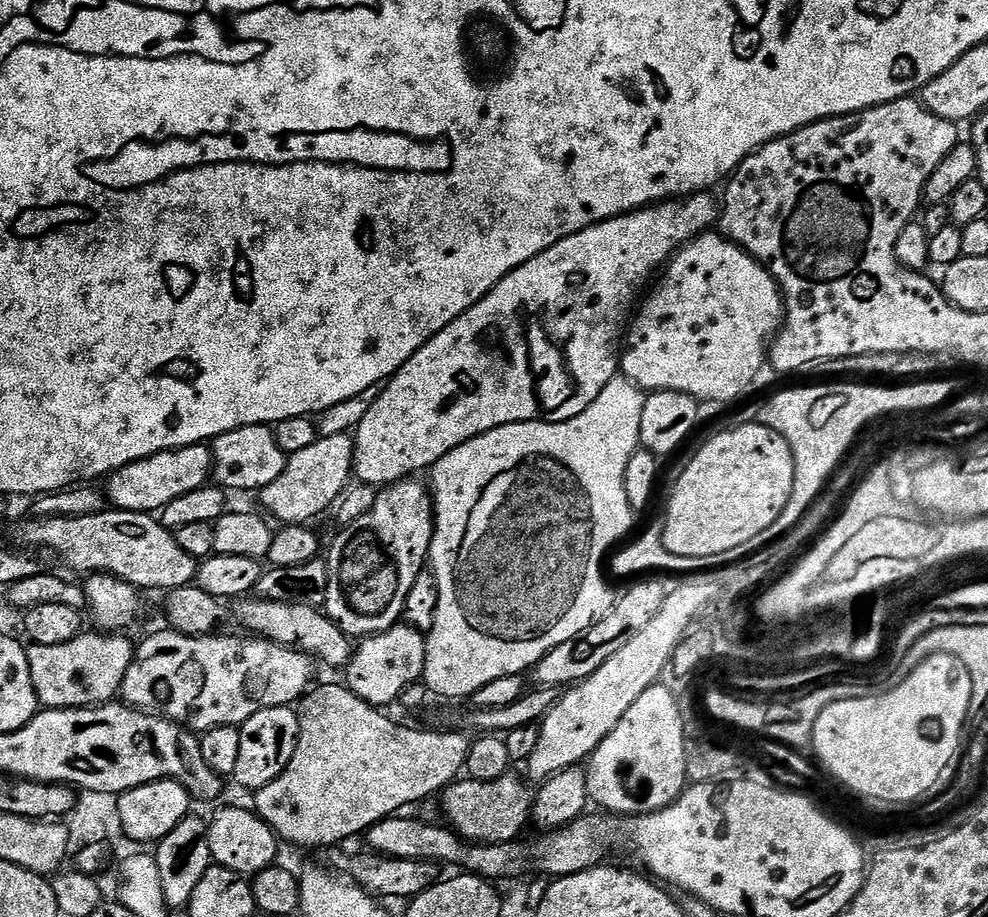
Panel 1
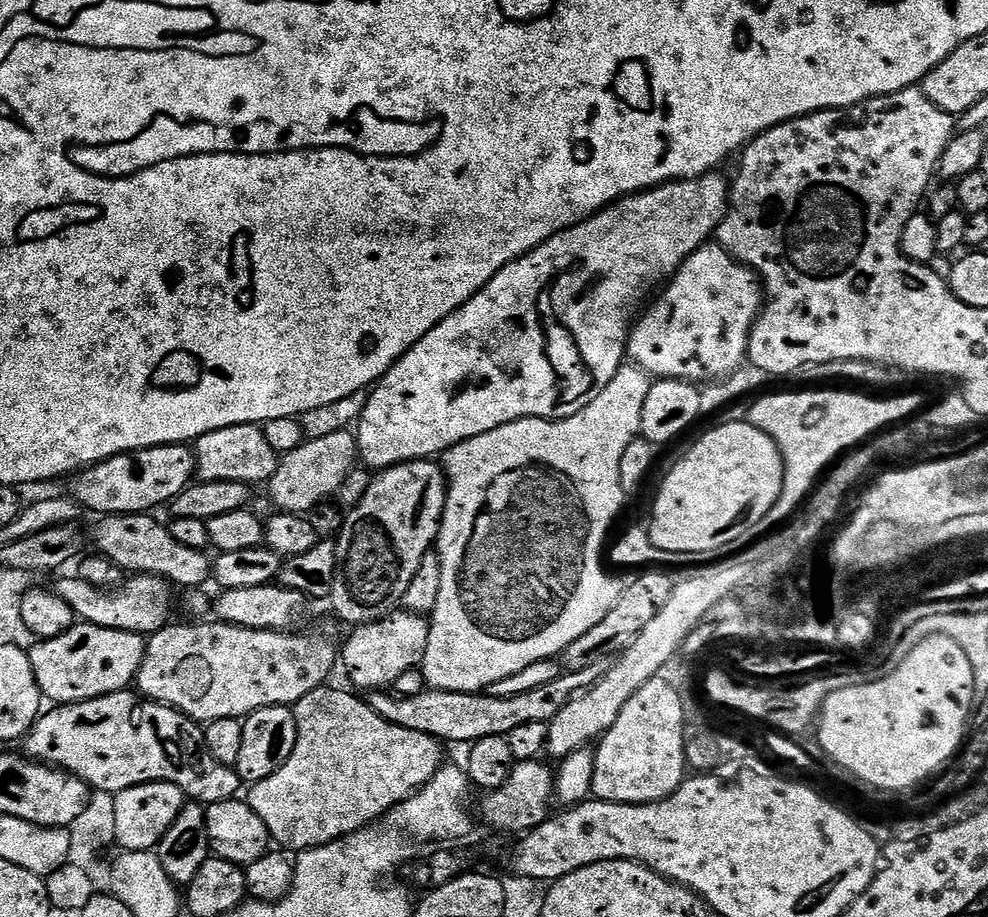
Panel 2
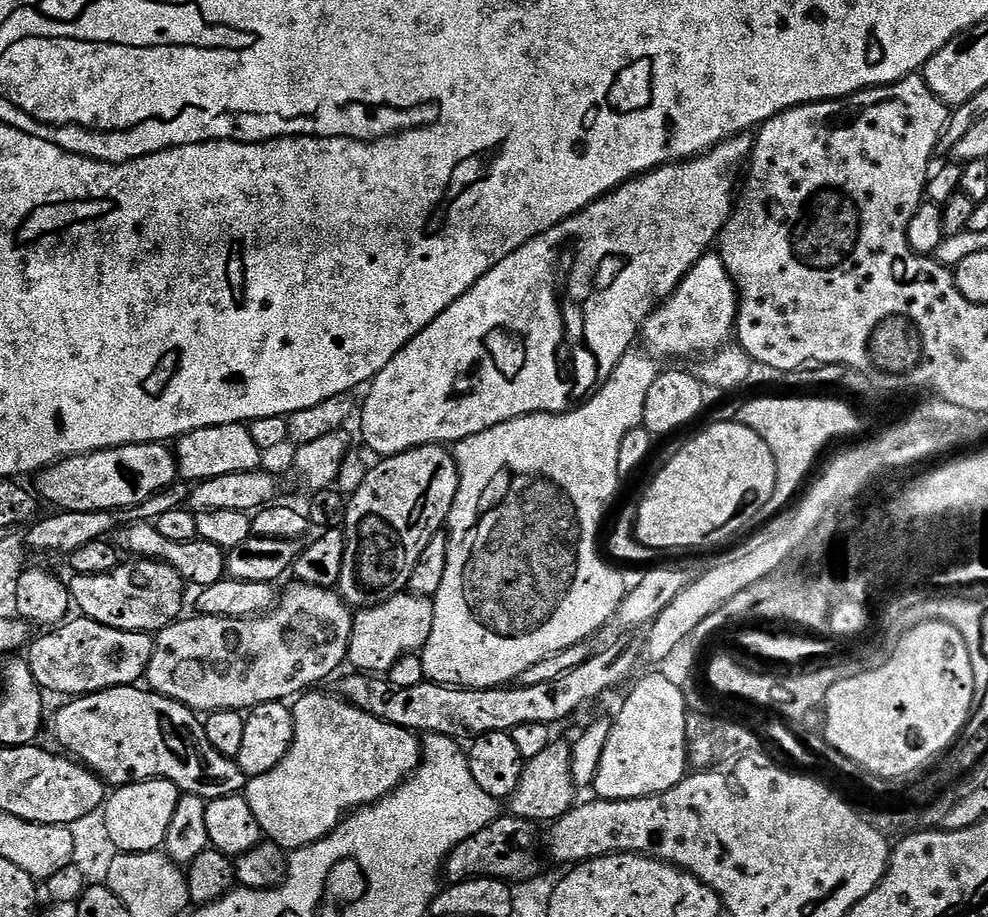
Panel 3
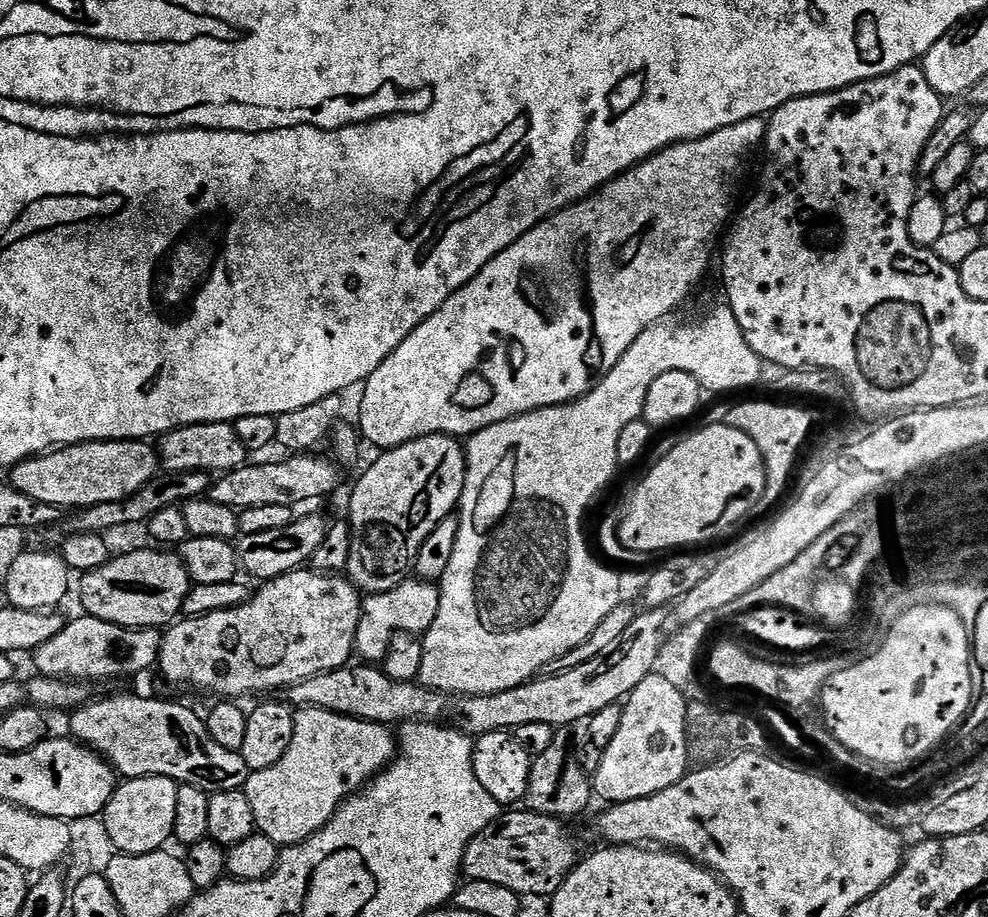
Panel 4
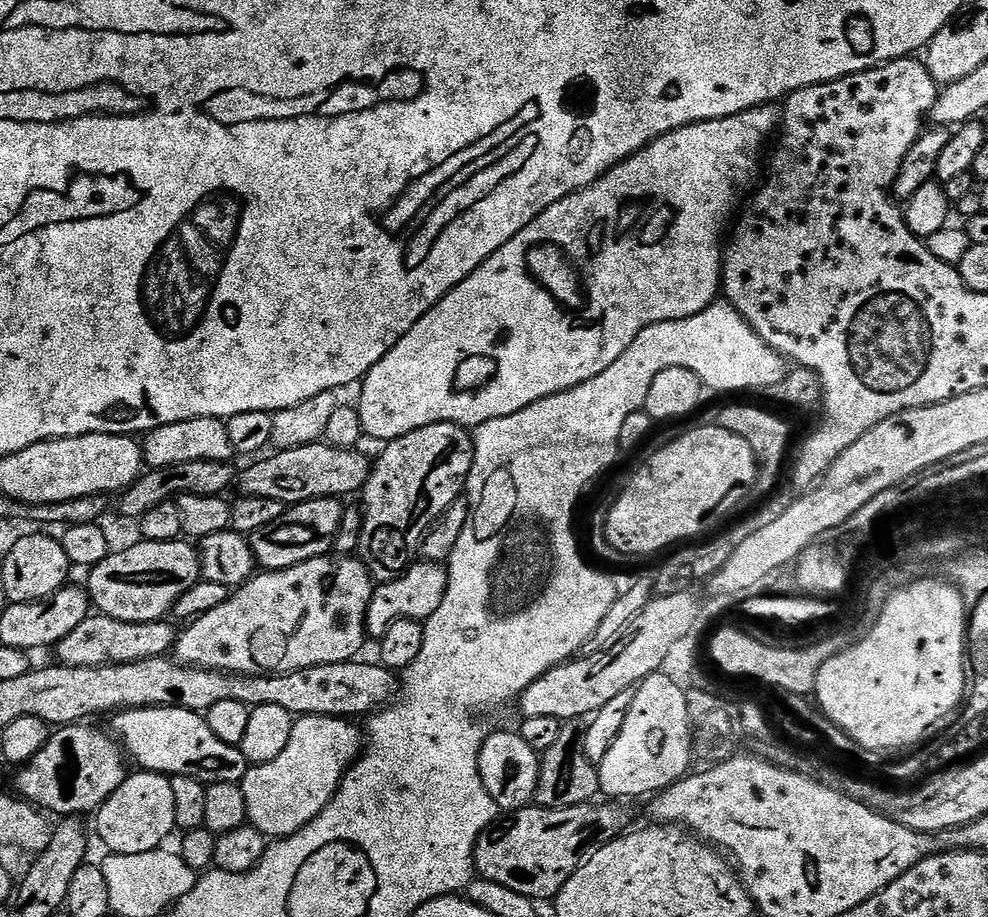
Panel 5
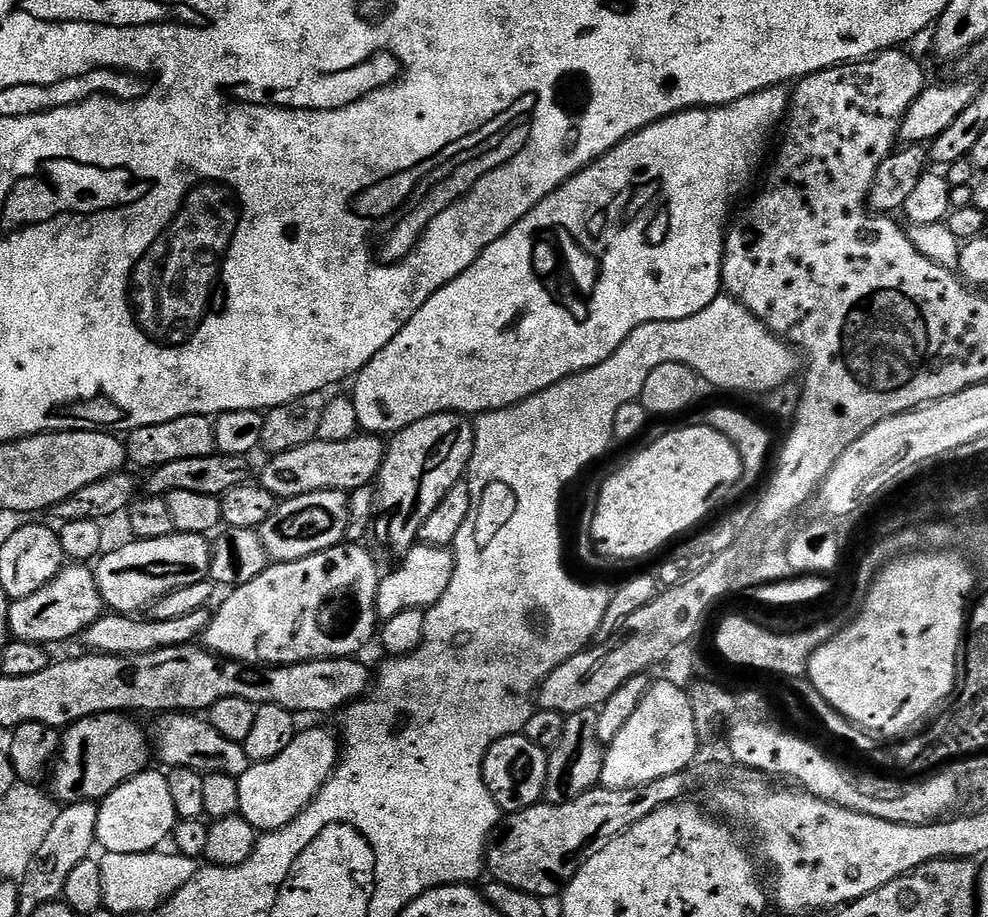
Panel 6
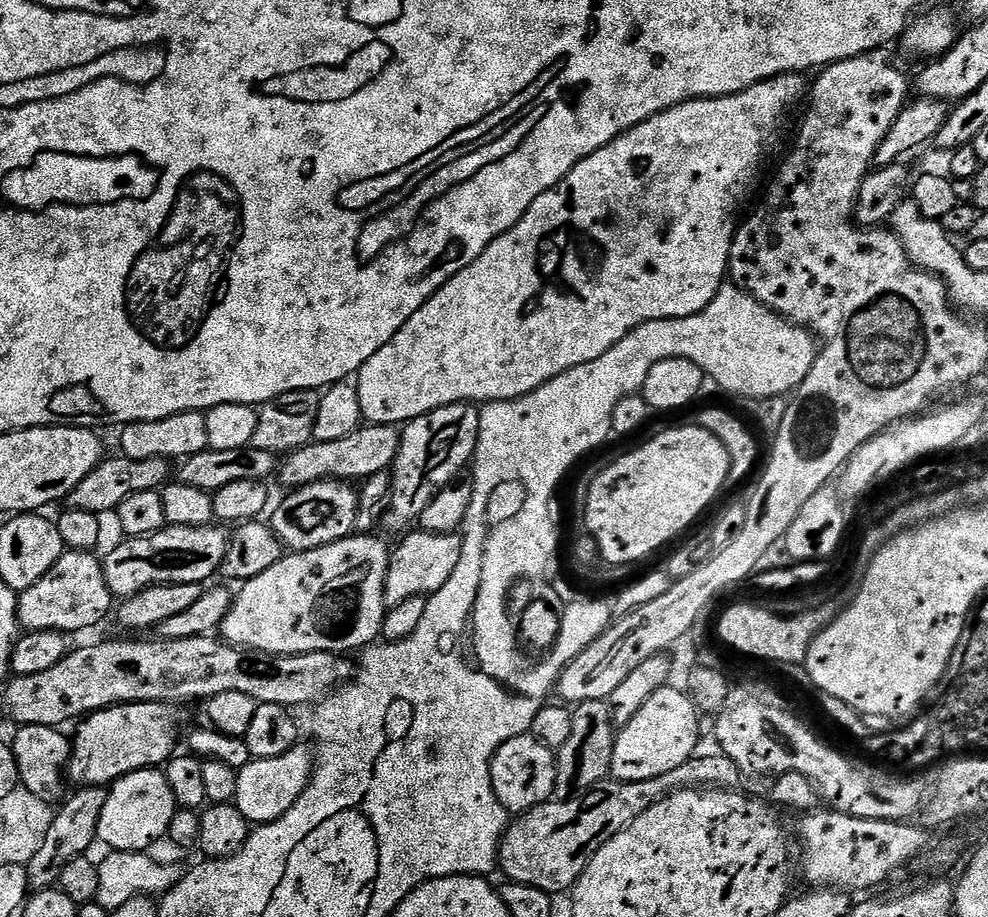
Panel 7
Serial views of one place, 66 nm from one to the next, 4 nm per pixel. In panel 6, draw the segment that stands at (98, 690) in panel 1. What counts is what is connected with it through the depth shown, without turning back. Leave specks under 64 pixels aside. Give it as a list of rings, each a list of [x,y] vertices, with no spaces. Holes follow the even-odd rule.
[[[199,608],[194,610],[194,614],[185,614],[183,618],[170,618],[169,620],[157,620],[155,618],[149,618],[149,620],[140,619],[144,618],[133,618],[128,614],[101,615],[100,619],[94,621],[82,634],[82,641],[84,640],[85,646],[88,647],[85,649],[92,652],[105,652],[106,654],[125,656],[126,654],[150,654],[150,650],[162,650],[163,648],[191,644],[197,638],[203,637],[206,626],[212,621],[212,612],[208,608]]]

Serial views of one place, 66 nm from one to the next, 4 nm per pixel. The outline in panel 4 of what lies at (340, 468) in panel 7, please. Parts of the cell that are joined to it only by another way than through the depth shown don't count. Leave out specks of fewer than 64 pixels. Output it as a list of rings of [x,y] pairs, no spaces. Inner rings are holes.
[[[292,454],[288,460],[277,464],[255,464],[249,462],[243,468],[217,475],[212,481],[210,499],[221,506],[230,506],[237,510],[254,506],[286,506],[304,504],[307,500],[316,500],[319,496],[328,496],[340,484],[341,469],[331,459],[319,460],[316,454]]]

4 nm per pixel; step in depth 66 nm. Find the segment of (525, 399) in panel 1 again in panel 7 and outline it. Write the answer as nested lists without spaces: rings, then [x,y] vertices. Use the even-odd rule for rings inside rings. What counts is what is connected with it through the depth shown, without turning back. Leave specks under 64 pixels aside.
[[[800,74],[775,76],[764,80],[761,84],[747,88],[744,92],[730,96],[715,96],[710,100],[687,100],[678,106],[668,108],[651,116],[646,122],[634,126],[630,131],[614,138],[602,150],[596,150],[578,162],[562,182],[558,182],[546,194],[542,194],[526,210],[526,214],[509,232],[502,233],[482,255],[470,266],[466,266],[454,278],[450,278],[437,290],[421,308],[360,368],[354,380],[358,394],[358,402],[362,406],[364,420],[370,424],[391,424],[403,426],[408,421],[418,418],[427,412],[438,410],[451,404],[474,404],[483,406],[499,400],[517,400],[519,396],[538,390],[546,382],[558,378],[566,370],[574,370],[574,366],[582,366],[586,362],[594,362],[594,358],[602,358],[606,350],[610,350],[626,334],[633,332],[638,326],[655,320],[670,318],[686,318],[704,312],[706,306],[720,292],[729,275],[728,255],[732,249],[732,239],[736,236],[738,219],[736,215],[740,207],[748,200],[756,179],[760,176],[760,167],[764,164],[764,155],[772,144],[772,139],[780,132],[784,119],[792,112],[796,103],[806,96],[806,80]]]

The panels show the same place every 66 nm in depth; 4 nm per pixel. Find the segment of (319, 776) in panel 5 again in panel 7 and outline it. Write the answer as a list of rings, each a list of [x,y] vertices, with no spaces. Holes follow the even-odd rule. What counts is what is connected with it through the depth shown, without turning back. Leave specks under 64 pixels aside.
[[[297,746],[286,754],[278,754],[278,758],[251,759],[245,768],[237,771],[238,790],[234,805],[248,820],[249,825],[259,826],[274,822],[282,818],[282,814],[286,814],[286,810],[294,806],[302,790],[306,790],[313,767],[314,752],[311,747]]]

